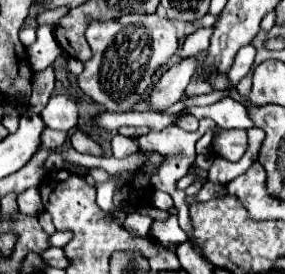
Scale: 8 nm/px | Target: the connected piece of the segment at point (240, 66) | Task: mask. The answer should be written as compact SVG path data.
M251 43L245 45L243 49L239 49L239 53L237 53L237 57L235 57L235 63L233 63L231 71L227 73L227 79L229 79L231 89L235 89L237 81L239 81L243 75L249 73L249 69L251 69L251 65L253 65L253 59L255 59L255 47L253 47Z

